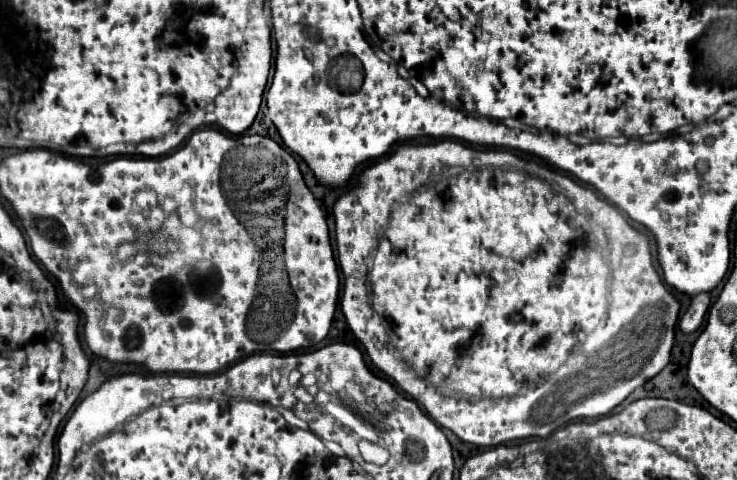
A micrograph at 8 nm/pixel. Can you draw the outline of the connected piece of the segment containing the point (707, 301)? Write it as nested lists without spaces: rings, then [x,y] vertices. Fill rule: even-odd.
[[[699,293],[699,295],[695,295],[691,305],[689,305],[689,309],[685,311],[685,315],[679,321],[679,329],[683,333],[697,331],[701,327],[703,319],[705,319],[705,313],[707,313],[709,305],[711,305],[711,293]]]

